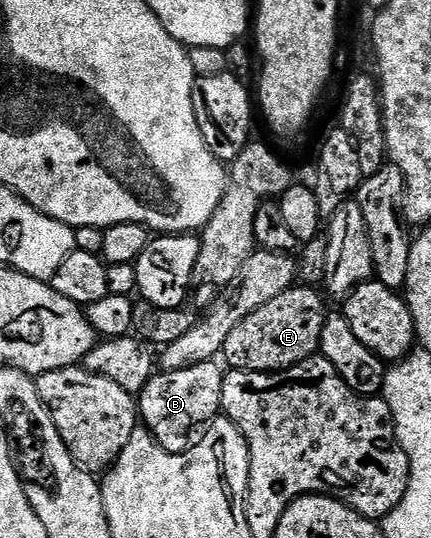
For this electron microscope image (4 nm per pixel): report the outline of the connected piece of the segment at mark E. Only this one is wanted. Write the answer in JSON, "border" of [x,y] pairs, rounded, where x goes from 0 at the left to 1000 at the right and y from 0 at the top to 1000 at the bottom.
{"border":[[[677,532],[659,546],[640,546],[631,561],[613,561],[594,584],[575,584],[557,606],[538,606],[513,652],[531,682],[548,691],[657,691],[731,660],[761,586],[749,545],[738,541],[729,532]]]}

